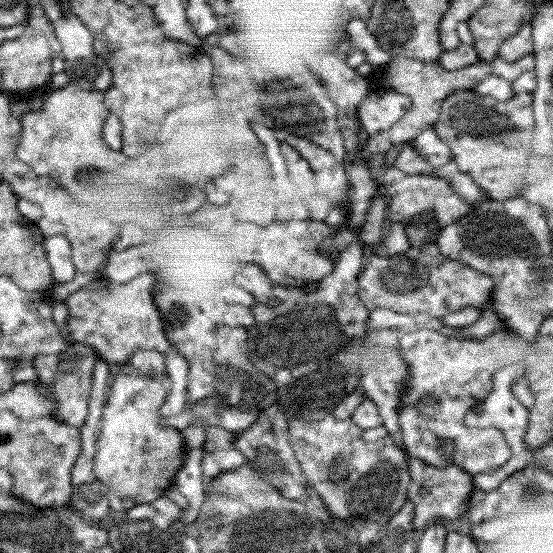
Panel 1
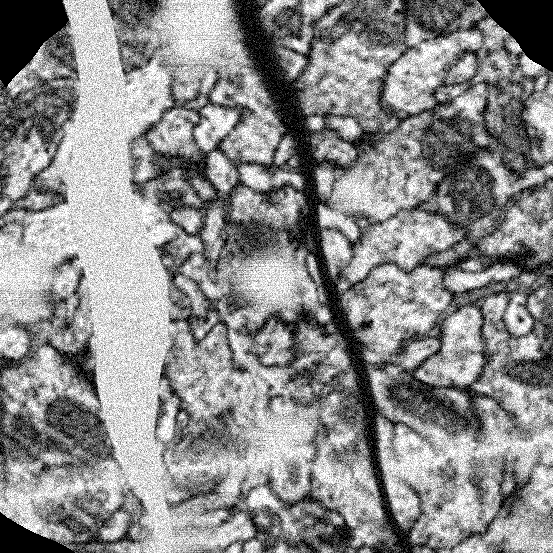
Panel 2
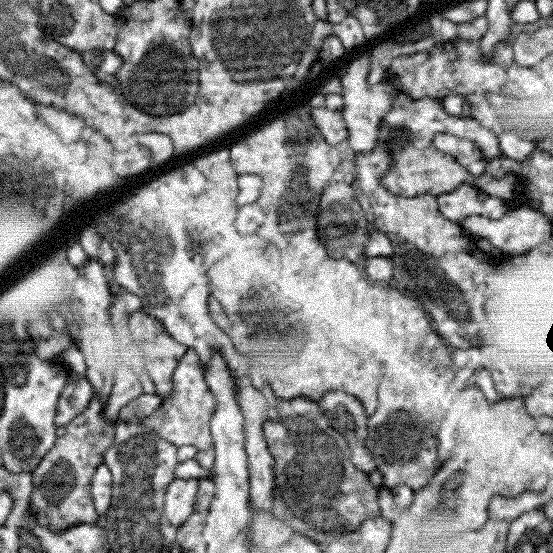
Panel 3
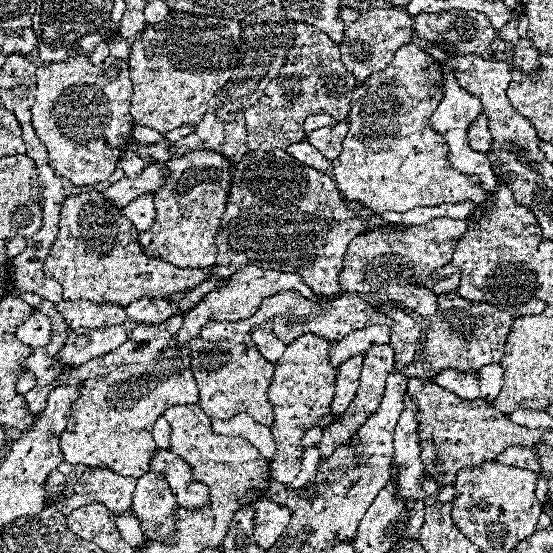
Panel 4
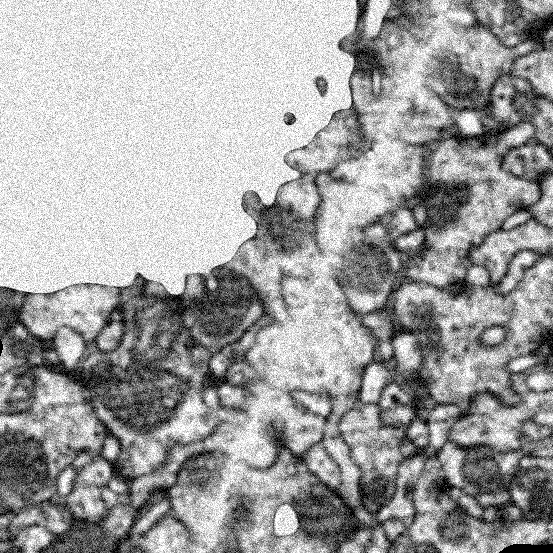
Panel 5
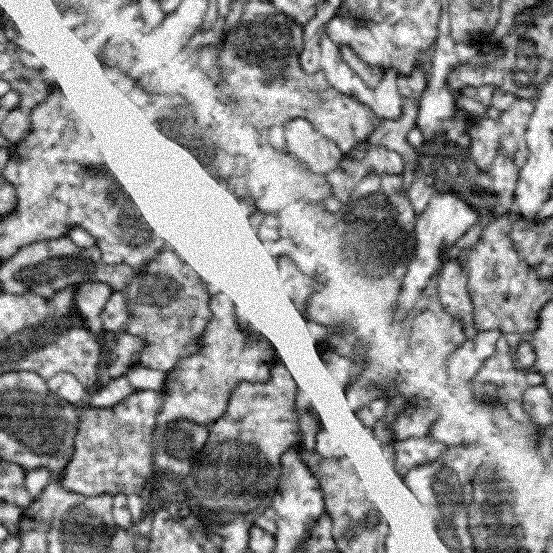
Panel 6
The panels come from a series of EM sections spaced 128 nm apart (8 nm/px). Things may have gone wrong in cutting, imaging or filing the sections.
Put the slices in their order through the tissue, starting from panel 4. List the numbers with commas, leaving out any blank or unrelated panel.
4, 1, 2, 6, 5, 3

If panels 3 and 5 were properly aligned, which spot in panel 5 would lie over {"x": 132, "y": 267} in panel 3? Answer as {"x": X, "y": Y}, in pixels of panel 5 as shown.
{"x": 132, "y": 312}

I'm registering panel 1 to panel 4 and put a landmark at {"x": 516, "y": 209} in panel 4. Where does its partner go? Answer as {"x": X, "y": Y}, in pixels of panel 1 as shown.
{"x": 539, "y": 310}

